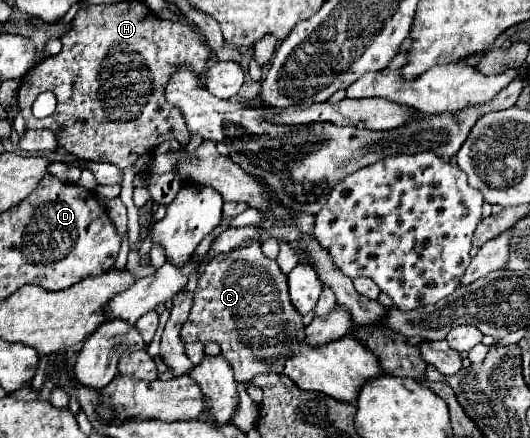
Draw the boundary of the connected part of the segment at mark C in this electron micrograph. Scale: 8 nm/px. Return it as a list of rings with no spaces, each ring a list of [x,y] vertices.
[[[244,242],[242,246],[232,248],[230,252],[216,254],[212,260],[206,262],[194,290],[190,316],[184,322],[180,336],[184,342],[218,342],[222,356],[234,368],[236,382],[250,382],[256,374],[276,372],[292,378],[292,382],[296,382],[296,386],[300,386],[302,390],[316,390],[342,402],[354,402],[362,382],[380,374],[378,358],[358,338],[352,338],[352,334],[346,334],[344,338],[338,338],[336,342],[328,342],[324,346],[308,346],[308,342],[304,342],[304,330],[306,326],[302,324],[302,316],[290,302],[286,274],[280,270],[276,260],[262,254],[260,242]]]

